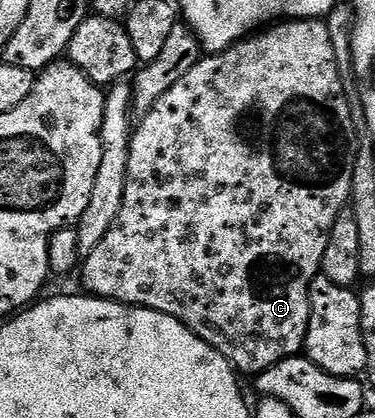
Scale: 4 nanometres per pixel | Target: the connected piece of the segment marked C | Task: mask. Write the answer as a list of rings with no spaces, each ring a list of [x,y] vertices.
[[[324,19],[290,20],[278,23],[268,30],[261,30],[256,34],[246,36],[245,39],[232,44],[227,50],[206,55],[198,64],[191,66],[190,72],[184,78],[179,78],[179,82],[175,82],[175,86],[171,86],[171,90],[167,90],[167,94],[163,94],[163,98],[159,98],[159,102],[155,102],[153,109],[144,113],[136,125],[133,141],[129,144],[127,194],[123,194],[123,207],[119,209],[119,218],[115,218],[115,226],[109,231],[107,238],[103,238],[99,242],[99,246],[95,246],[95,250],[91,250],[91,254],[84,257],[79,268],[81,284],[85,287],[82,289],[90,296],[99,297],[100,300],[114,300],[120,304],[131,304],[134,308],[150,308],[183,322],[196,336],[203,338],[203,342],[207,342],[212,348],[219,350],[219,354],[226,356],[233,364],[234,369],[241,374],[244,372],[256,374],[275,366],[275,362],[283,362],[283,358],[302,355],[307,338],[307,326],[309,325],[309,287],[321,271],[323,250],[327,250],[327,238],[331,234],[331,226],[335,226],[335,222],[341,217],[342,212],[346,211],[351,194],[351,170],[355,170],[358,141],[355,136],[353,140],[353,131],[355,131],[354,105],[349,104],[348,98],[345,97],[345,88],[347,88],[347,84],[341,78],[341,71],[335,58],[335,46],[331,46],[331,34],[327,30]]]

